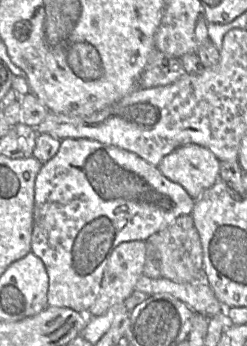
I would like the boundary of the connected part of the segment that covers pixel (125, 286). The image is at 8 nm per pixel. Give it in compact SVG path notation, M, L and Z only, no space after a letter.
M133 240L120 243L112 251L104 270L100 294L89 309L89 317L104 314L110 307L124 302L135 291L138 279L143 275L147 258L147 242Z

